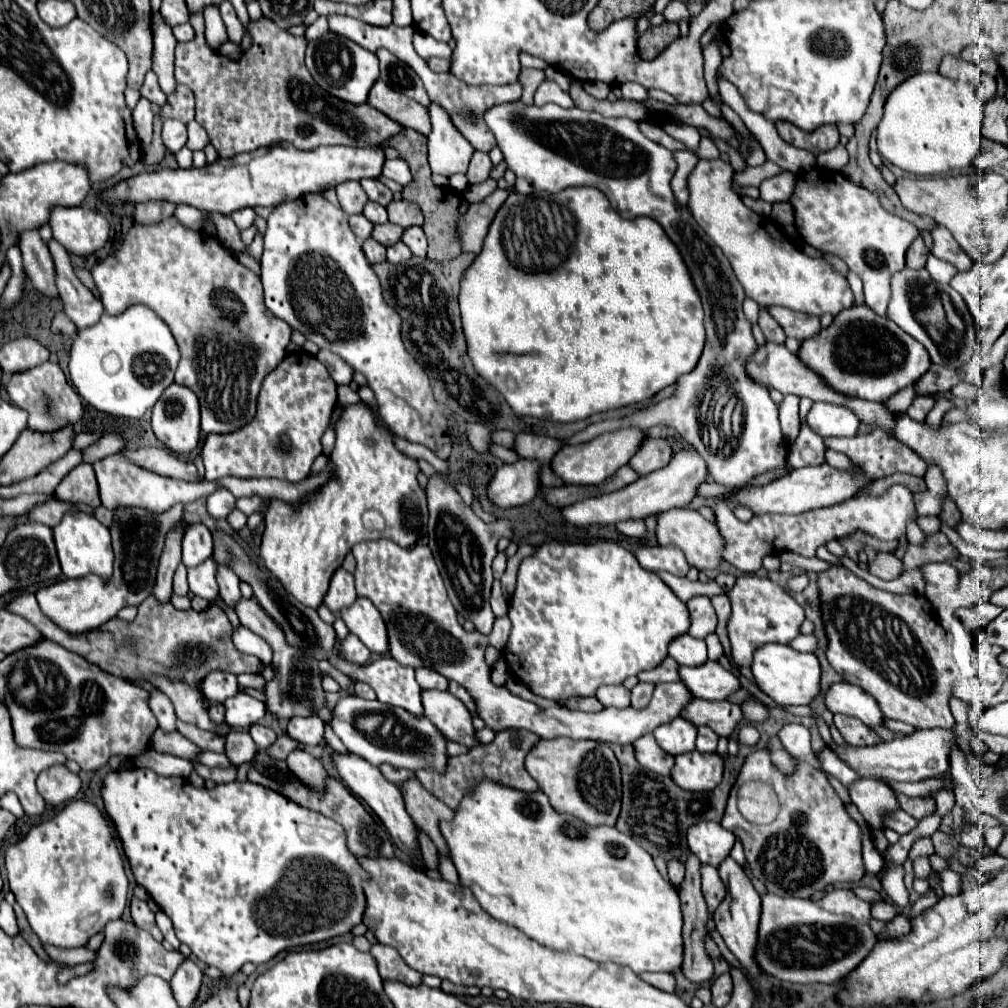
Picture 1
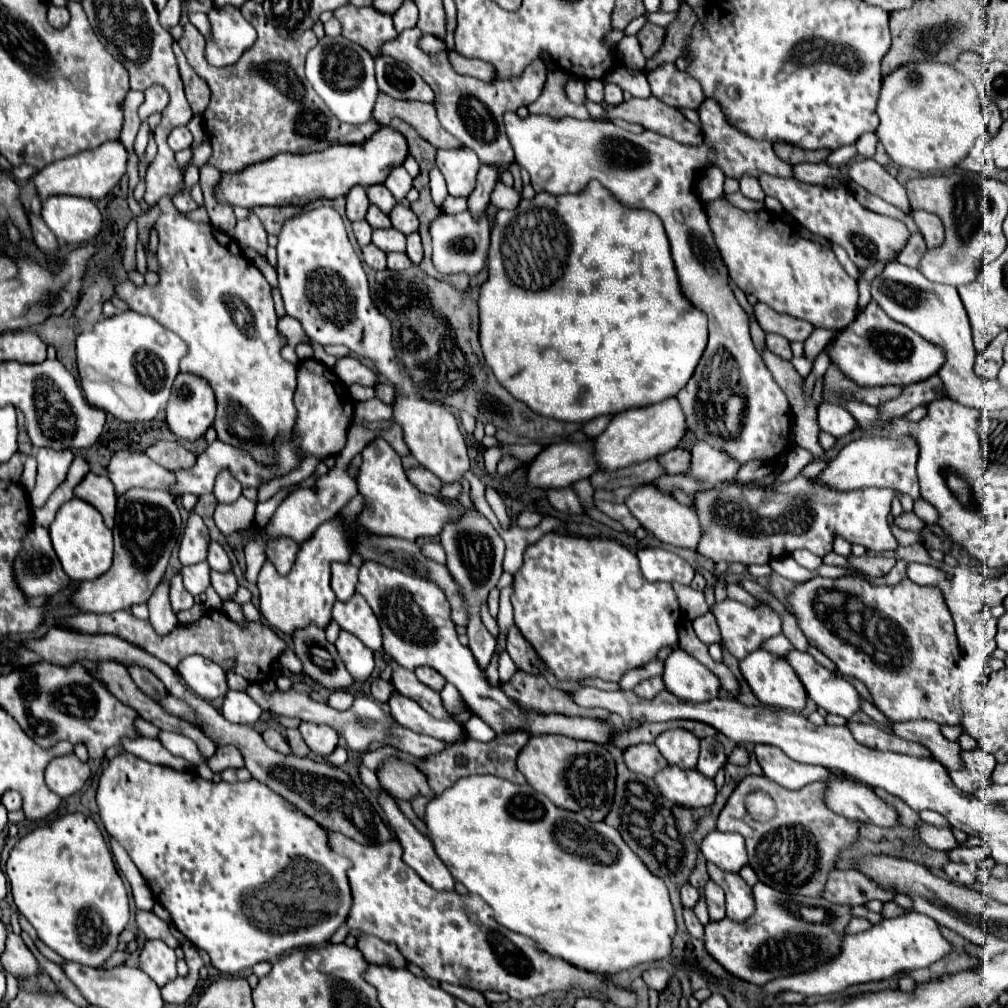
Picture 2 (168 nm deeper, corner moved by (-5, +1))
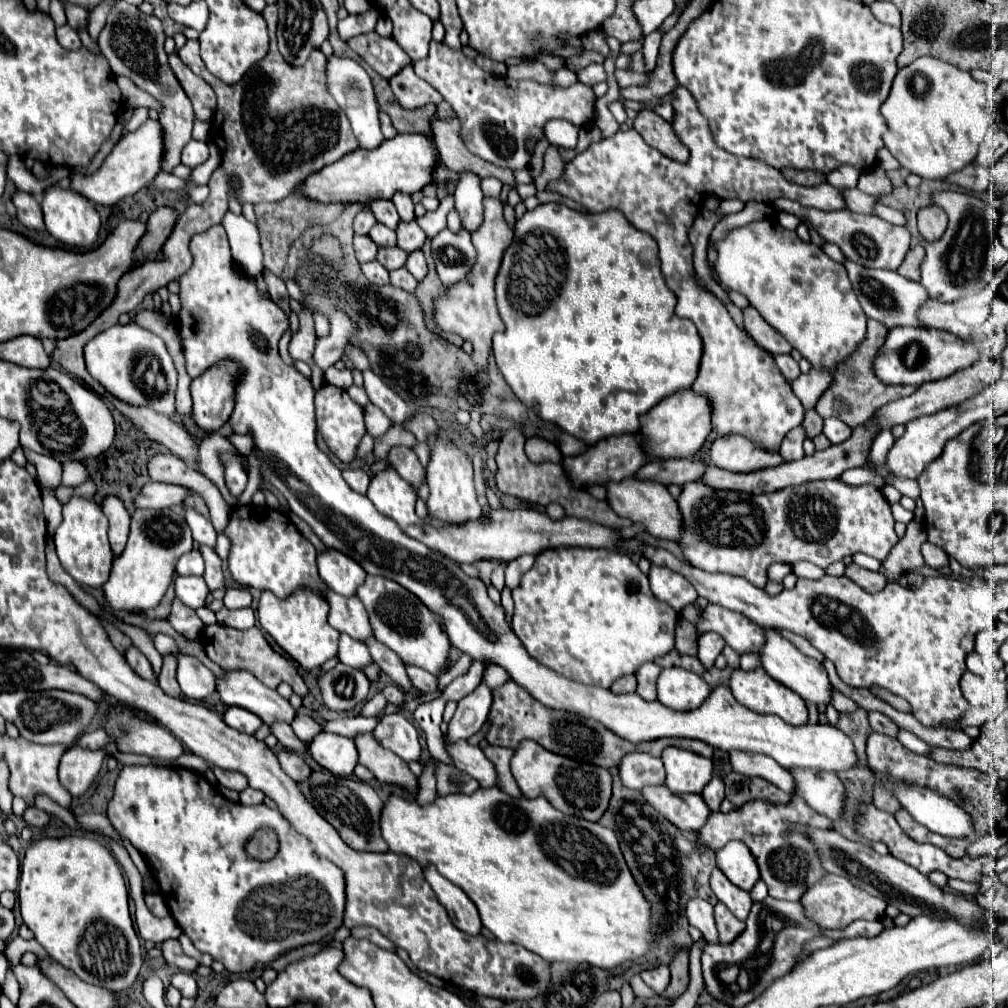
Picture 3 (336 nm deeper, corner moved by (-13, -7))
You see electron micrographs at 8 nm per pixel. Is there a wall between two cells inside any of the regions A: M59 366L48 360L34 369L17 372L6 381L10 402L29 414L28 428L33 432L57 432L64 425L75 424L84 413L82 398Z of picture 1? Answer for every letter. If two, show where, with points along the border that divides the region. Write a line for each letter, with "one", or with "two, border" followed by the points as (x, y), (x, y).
A: one

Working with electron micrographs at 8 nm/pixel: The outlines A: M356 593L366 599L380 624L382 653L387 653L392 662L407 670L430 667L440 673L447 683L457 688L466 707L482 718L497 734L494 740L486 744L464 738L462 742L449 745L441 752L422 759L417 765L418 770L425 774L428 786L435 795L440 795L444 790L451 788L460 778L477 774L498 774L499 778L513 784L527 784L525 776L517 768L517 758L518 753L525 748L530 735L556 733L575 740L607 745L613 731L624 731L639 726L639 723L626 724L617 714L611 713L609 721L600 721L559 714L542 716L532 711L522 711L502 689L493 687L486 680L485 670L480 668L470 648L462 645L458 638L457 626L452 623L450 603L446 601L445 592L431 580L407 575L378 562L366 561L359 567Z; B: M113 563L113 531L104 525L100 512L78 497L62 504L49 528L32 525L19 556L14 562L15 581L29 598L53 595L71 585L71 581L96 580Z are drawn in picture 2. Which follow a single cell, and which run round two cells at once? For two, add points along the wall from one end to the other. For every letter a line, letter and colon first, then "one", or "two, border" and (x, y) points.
A: two, border (497, 735), (502, 735), (511, 729), (524, 730), (529, 735)
B: two, border (47, 528), (49, 540), (59, 564), (71, 580)

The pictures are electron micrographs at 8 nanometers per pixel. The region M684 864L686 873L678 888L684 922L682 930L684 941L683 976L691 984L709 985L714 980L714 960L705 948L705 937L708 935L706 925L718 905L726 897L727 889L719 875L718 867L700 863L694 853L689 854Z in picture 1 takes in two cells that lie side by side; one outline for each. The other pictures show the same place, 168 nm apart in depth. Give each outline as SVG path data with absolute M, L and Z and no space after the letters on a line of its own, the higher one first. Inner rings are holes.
M691 852L685 861L686 873L683 882L678 888L679 898L681 899L681 910L683 917L682 937L684 941L684 959L682 965L683 976L691 984L709 985L714 980L714 960L709 956L705 948L705 937L708 935L706 925L711 914L708 911L707 903L703 897L701 864L697 856Z
M701 864L702 892L708 911L712 915L726 897L727 889L718 872L718 867Z

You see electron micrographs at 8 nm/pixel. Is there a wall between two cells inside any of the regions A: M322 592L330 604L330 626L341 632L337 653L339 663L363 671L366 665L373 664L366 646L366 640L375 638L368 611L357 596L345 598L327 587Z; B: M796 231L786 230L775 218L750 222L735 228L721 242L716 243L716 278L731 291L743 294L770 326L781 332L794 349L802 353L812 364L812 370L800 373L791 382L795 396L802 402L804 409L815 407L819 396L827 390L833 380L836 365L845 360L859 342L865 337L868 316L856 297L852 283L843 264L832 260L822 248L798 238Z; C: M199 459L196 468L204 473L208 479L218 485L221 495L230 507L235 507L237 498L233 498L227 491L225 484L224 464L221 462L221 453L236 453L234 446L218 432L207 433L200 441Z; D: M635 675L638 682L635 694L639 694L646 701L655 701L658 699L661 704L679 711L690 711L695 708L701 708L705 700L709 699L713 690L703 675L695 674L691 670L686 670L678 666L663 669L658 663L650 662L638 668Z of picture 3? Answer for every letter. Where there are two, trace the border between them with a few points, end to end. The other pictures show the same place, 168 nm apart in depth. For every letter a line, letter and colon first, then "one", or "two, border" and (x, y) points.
A: two, border (341, 633), (347, 633), (365, 643)
B: one
C: one
D: two, border (663, 669), (656, 680), (656, 694), (658, 698)

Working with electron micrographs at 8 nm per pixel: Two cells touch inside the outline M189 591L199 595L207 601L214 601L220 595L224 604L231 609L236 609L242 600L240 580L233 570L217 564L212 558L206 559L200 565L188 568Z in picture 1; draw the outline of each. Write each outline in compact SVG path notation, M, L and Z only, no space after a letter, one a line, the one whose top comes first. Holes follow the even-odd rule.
M212 558L206 559L200 565L188 568L189 591L193 595L199 595L207 601L214 601L219 595L219 585L217 583L217 567L218 564Z
M218 564L217 567L217 583L219 585L219 595L224 604L231 609L236 609L239 601L242 600L240 580L233 570Z

